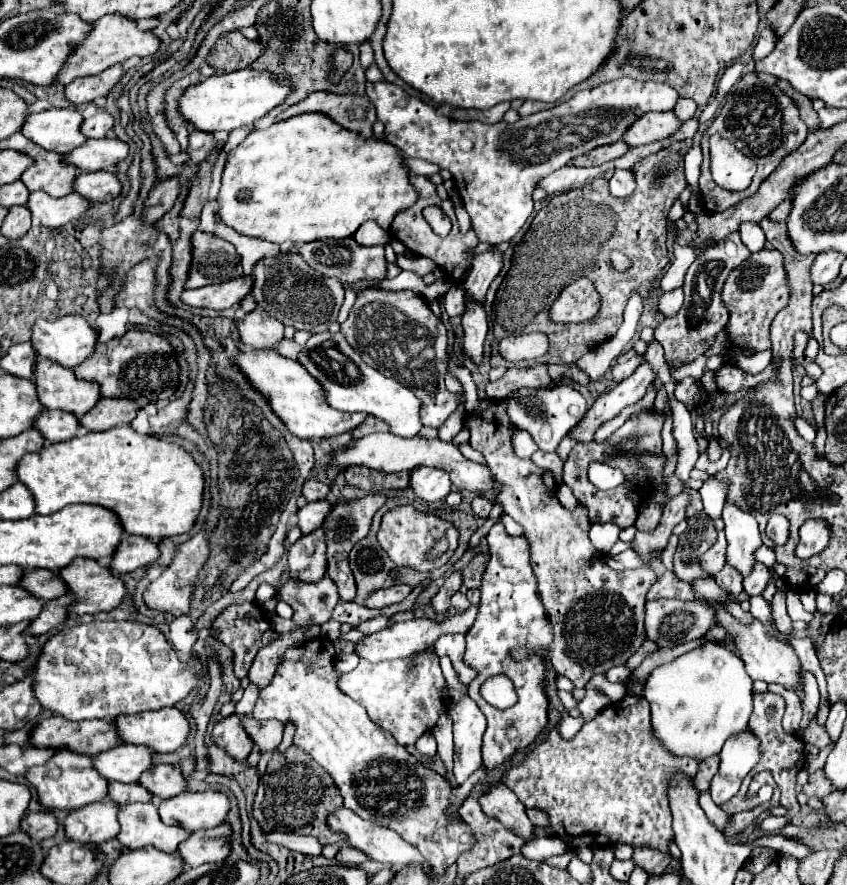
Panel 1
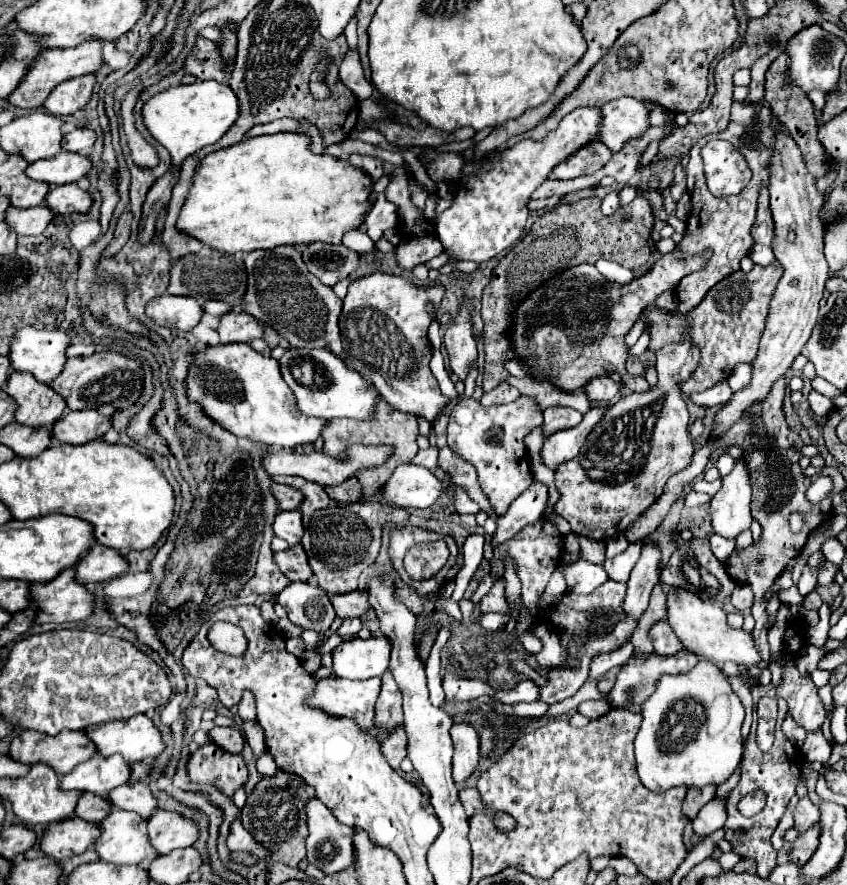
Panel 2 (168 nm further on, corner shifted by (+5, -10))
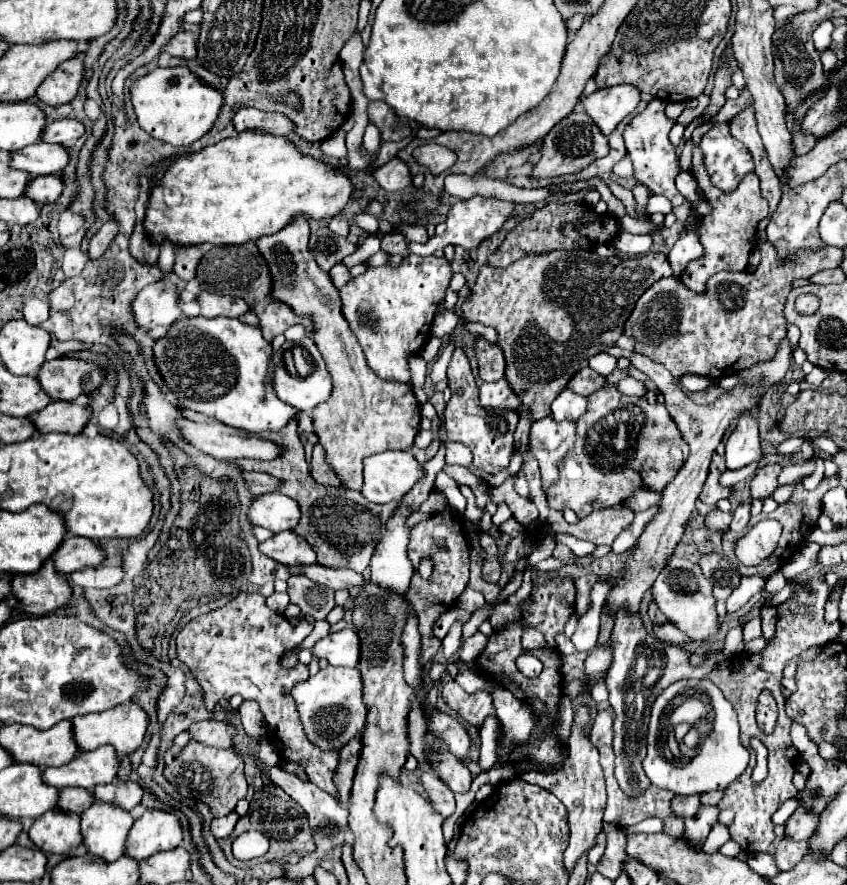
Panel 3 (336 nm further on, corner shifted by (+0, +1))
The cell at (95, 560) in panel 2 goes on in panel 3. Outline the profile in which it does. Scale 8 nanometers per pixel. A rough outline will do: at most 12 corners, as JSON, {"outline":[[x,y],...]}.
{"outline":[[66,533],[54,567],[60,575],[94,567],[104,551],[90,539]]}

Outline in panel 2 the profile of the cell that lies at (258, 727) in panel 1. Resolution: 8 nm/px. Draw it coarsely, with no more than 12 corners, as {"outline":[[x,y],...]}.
{"outline":[[239,728],[209,730],[209,740],[227,752],[239,754],[245,738]]}

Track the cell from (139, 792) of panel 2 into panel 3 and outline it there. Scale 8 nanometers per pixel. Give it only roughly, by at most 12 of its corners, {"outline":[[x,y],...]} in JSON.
{"outline":[[114,781],[92,791],[96,801],[130,811],[140,803],[142,787]]}

